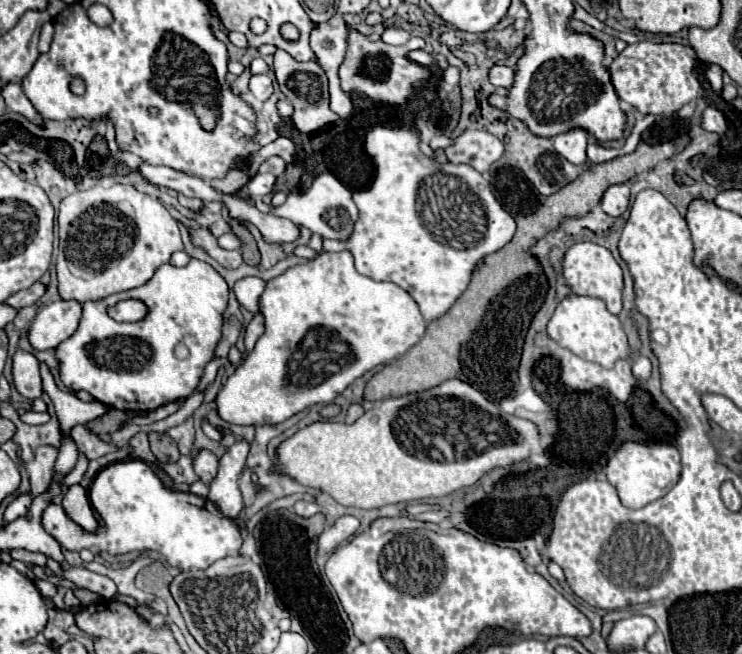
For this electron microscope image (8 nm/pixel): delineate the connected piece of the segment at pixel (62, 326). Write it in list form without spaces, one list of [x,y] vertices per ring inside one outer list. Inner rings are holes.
[[[57,300],[43,306],[29,328],[31,346],[35,350],[57,348],[77,330],[79,318],[81,318],[81,304],[73,300],[69,302]]]

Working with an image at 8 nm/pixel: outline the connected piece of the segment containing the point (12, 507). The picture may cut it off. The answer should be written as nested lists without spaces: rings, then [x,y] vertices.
[[[31,494],[15,498],[15,500],[7,506],[7,510],[5,510],[5,522],[13,522],[15,518],[23,516],[23,514],[27,512],[27,508],[31,506],[31,502],[33,502],[33,496],[31,496]]]

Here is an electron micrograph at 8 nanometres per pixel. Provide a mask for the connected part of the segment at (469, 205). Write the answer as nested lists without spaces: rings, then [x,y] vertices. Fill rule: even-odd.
[[[377,126],[365,138],[365,150],[373,162],[373,180],[363,190],[353,190],[353,202],[359,208],[359,220],[353,226],[351,238],[343,242],[323,240],[323,250],[349,250],[355,258],[355,268],[373,278],[395,282],[417,302],[423,318],[433,322],[441,318],[457,298],[467,290],[471,274],[479,260],[497,252],[515,234],[515,220],[495,200],[491,184],[467,164],[439,164],[419,150],[421,132],[415,126]]]

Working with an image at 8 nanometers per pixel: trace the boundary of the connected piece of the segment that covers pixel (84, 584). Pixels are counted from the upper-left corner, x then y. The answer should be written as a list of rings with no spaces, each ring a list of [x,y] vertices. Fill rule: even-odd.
[[[83,566],[67,570],[67,572],[63,572],[63,576],[67,576],[69,580],[73,580],[79,588],[87,588],[91,592],[97,592],[103,598],[113,598],[117,594],[117,588],[115,588],[115,584],[113,584],[111,578],[95,574],[95,572],[89,572]]]

